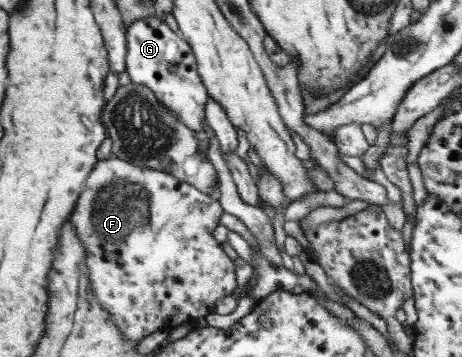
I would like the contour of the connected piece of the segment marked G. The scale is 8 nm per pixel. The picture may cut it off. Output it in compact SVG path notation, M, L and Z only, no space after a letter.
M159 16L137 18L133 24L129 24L126 42L126 71L131 82L149 88L165 108L169 108L185 126L191 128L199 140L199 153L207 158L211 135L204 130L203 122L206 120L205 104L209 95L199 75L191 47Z

